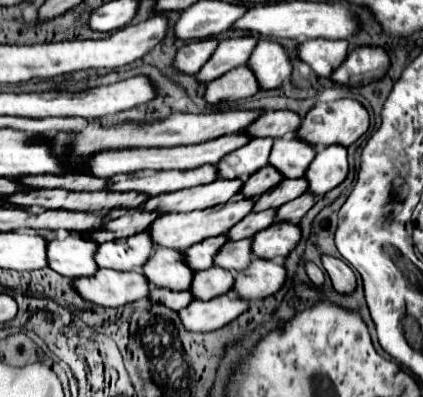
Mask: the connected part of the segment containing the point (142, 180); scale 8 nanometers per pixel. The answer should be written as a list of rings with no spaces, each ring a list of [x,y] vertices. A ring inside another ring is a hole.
[[[202,165],[196,169],[168,169],[168,171],[134,171],[110,179],[110,191],[140,191],[148,195],[172,193],[186,187],[212,183],[218,179],[216,165]]]

